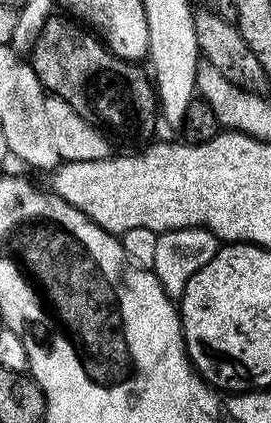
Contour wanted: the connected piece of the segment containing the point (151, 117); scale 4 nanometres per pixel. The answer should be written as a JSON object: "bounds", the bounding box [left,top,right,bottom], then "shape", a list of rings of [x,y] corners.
{"bounds":[29,17,157,139],"shape":[[[62,17],[48,19],[29,54],[29,63],[44,91],[65,100],[86,122],[112,135],[131,134],[135,130],[137,137],[150,139],[155,118],[157,122],[157,91],[148,71],[143,71],[142,65],[117,57],[78,21]]]}

